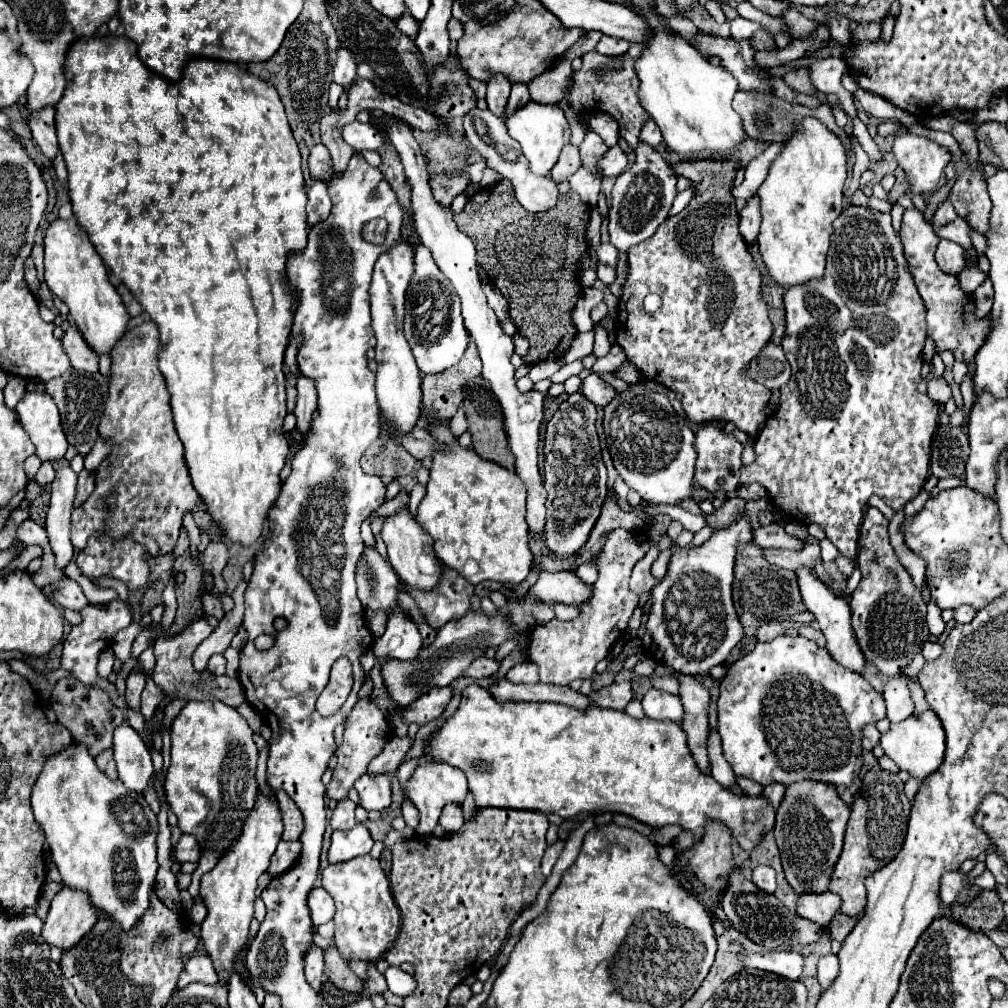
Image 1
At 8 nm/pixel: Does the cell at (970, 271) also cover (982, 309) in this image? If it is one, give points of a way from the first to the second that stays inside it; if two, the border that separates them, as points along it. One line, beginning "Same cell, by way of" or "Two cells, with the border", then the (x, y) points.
Two cells, with the border (972, 293), (975, 292), (975, 290), (979, 286), (981, 286), (981, 284), (983, 284), (983, 282), (985, 282), (986, 279), (988, 279)

